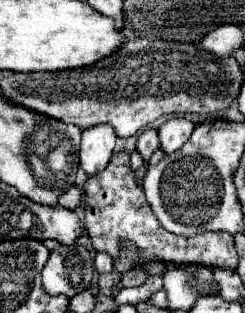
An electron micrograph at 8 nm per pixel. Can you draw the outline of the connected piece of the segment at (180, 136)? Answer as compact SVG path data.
M174 117L170 121L166 121L160 129L158 129L158 135L160 135L160 147L166 151L166 153L172 153L176 149L180 149L188 137L192 135L192 129L194 129L194 123L188 121L186 117Z

